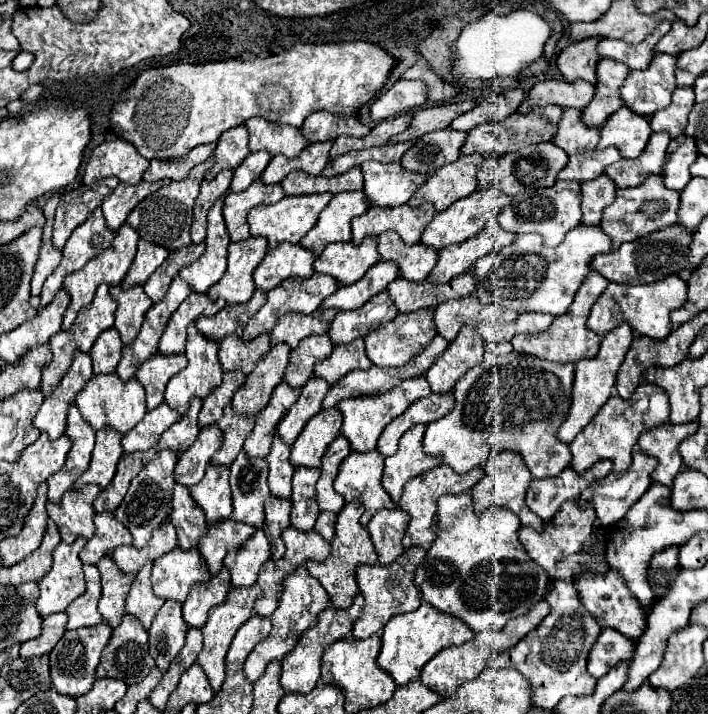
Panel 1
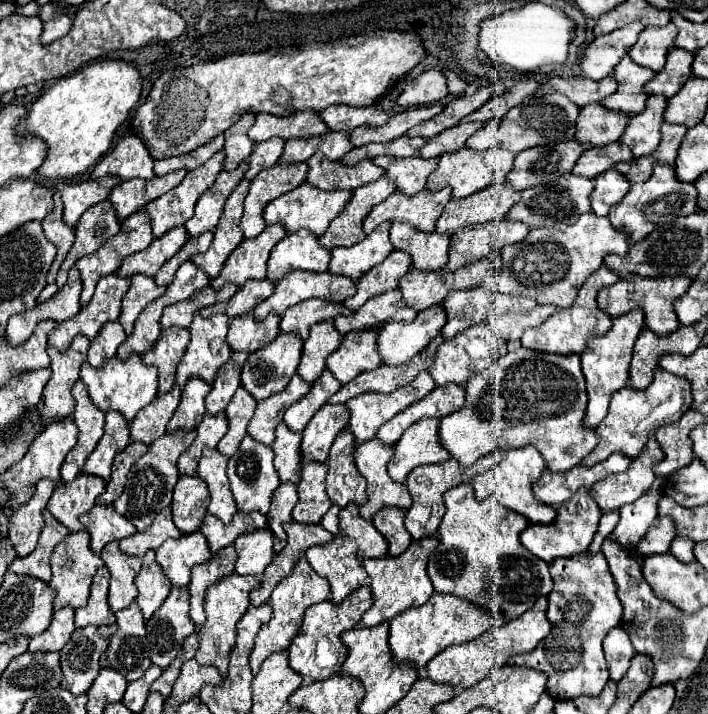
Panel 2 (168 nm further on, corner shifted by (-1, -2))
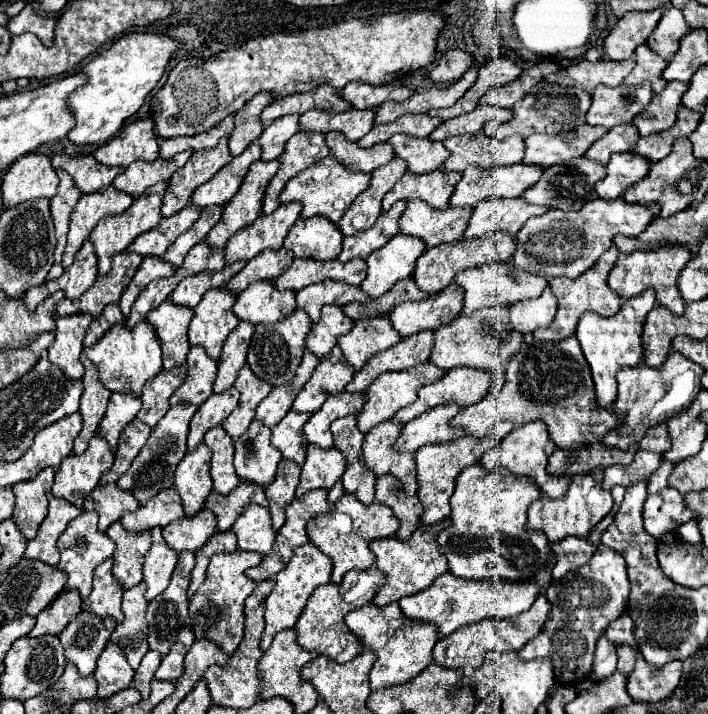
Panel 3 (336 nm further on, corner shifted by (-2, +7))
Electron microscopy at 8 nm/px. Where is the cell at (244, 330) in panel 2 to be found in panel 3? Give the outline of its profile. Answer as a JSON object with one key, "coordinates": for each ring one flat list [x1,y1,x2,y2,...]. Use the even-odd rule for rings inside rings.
{"coordinates":[[253,281,253,285,237,295,233,313,243,321,259,325,279,321,293,313,295,307,293,291,279,291,273,281]]}

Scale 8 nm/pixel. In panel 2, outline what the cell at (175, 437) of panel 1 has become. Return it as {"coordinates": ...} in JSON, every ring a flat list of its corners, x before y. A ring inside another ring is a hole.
{"coordinates":[[192,378,192,382,188,382,188,386,182,392,182,402,176,414,170,418,166,432,176,434,178,430,184,430,184,432,196,430,206,414,204,398,208,392,210,392,210,384,200,382,200,378]]}

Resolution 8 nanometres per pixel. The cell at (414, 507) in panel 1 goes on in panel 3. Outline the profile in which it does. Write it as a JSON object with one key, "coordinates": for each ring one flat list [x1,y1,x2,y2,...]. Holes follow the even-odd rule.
{"coordinates":[[503,421,503,423,497,423,491,427,489,435,483,437,483,439,477,439,477,437,461,437,461,439,453,439,453,441,445,441,445,443,437,443,437,445,425,445,421,447,417,453,415,453,415,461,417,461,417,483,419,483,419,491,417,491,417,497,423,505,423,517,421,517,421,523,423,525,435,525,437,521,443,521,451,515,451,507,449,507,449,499,455,491,455,479,457,475,473,465,473,463,479,463,481,457,493,449,509,431,513,429,513,423,509,421]]}

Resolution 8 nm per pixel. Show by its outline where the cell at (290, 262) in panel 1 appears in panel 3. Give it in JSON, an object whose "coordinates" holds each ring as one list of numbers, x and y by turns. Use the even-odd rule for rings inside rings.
{"coordinates":[[325,217,299,219,289,229,285,237,285,247,293,251,295,257,311,259,335,259,341,251,343,233,335,223,329,223]]}

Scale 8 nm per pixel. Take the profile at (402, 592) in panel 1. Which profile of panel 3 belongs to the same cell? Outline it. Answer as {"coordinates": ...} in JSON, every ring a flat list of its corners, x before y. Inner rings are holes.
{"coordinates":[[437,523,431,527,421,525,411,539,407,541,399,541,397,537,385,537,385,539,375,539,369,547,375,553,375,563,379,567,379,571,385,575,385,585,379,589,379,593,375,595,373,603,383,607,389,605,393,601,399,601,405,595,413,595,425,587,429,587,433,583,433,579,437,579,439,575,449,571,449,565,445,561,445,557,439,553,439,545,437,545,437,533,443,529,445,525]]}

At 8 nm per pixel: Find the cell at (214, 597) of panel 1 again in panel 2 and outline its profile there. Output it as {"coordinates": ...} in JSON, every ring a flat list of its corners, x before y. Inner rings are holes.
{"coordinates":[[226,546,226,550,220,550,210,562,196,566,192,570,192,582,188,586,190,592,190,620,200,626,206,620,204,614,204,594,206,590,216,584,218,580,234,574,234,564,236,564,236,552,232,546]]}

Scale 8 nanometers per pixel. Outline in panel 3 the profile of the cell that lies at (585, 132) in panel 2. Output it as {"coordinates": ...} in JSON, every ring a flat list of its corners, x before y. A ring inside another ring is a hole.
{"coordinates":[[649,81,637,87,629,85,597,85,593,91,593,103,587,111,587,123,589,125,601,125,601,127,615,127,619,123,631,123,637,113,651,101,653,91]]}

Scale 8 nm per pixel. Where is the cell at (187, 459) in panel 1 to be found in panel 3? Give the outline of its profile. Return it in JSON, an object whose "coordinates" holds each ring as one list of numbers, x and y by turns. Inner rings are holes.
{"coordinates":[[235,387,223,391,223,393,213,393,203,405,197,407,193,419,191,419,191,429,189,429,189,449,195,449,197,443,203,441,205,433,213,425,221,425,225,417,235,409,239,401,239,393]]}

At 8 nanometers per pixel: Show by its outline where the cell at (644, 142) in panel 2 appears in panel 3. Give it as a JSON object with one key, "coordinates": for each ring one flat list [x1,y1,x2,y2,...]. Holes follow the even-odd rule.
{"coordinates":[[669,81,667,87,651,99,651,103,633,119,633,125,637,125,641,137,647,137,657,131,667,131,673,127,677,109,681,105,681,97,687,89,687,83]]}

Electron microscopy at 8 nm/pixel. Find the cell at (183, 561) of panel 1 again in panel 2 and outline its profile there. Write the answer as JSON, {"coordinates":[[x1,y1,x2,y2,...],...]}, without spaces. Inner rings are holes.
{"coordinates":[[200,530,176,540,170,538,156,550,156,562,172,588,188,588,194,564,204,564,210,558,212,554]]}

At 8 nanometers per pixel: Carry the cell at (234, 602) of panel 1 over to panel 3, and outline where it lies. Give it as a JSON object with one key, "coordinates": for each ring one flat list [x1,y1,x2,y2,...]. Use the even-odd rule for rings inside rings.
{"coordinates":[[233,551,215,555,207,569,207,579,189,601,187,625,193,629,197,639,211,639,219,643,229,655,237,649,243,639,243,601,253,593,255,581,245,575,245,569,259,565,261,555,253,551]]}

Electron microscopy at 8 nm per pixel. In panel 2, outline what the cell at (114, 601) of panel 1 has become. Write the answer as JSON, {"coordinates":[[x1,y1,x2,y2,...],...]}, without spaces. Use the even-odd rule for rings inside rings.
{"coordinates":[[110,542,100,552,100,558,104,560,104,566,110,570,110,594,108,594,108,606,112,612,128,608,136,600,136,586,134,578,140,570,140,560,126,556,120,552,118,542]]}

